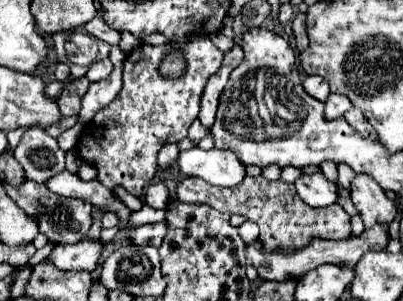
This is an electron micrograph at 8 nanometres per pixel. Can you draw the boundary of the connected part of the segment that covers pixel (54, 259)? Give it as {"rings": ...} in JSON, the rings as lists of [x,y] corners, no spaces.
{"rings":[[[82,240],[78,244],[58,244],[50,252],[46,262],[64,272],[78,272],[78,270],[92,272],[102,252],[104,246],[100,242],[90,242],[90,240]]]}

